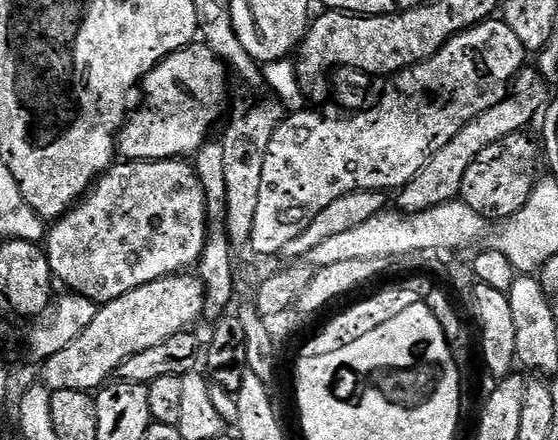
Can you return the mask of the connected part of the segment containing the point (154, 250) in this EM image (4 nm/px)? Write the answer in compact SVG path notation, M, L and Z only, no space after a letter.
M121 160L93 183L77 205L48 227L50 267L60 285L62 282L72 293L104 304L143 284L196 267L209 224L205 190L192 161Z

